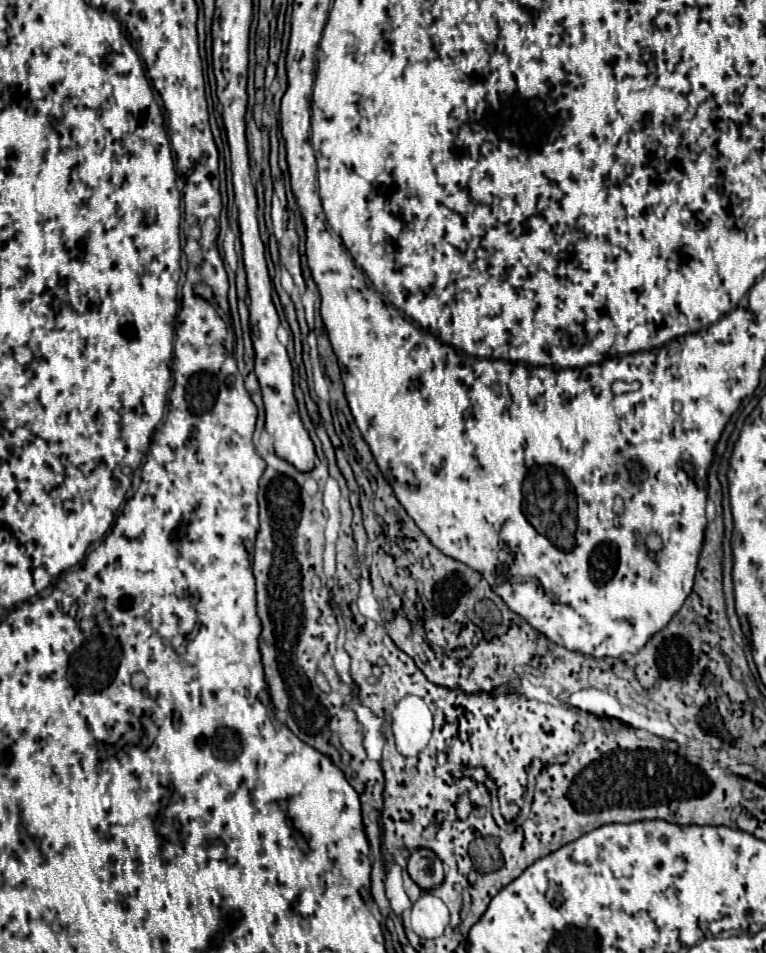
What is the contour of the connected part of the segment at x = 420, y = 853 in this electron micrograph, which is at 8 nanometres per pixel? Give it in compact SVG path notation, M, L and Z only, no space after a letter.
M416 849L408 859L408 875L420 889L428 891L444 881L442 861L430 849Z

